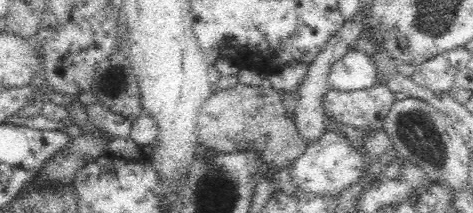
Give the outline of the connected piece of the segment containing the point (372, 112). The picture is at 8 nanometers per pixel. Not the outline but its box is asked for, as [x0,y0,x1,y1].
[323,84,398,132]

